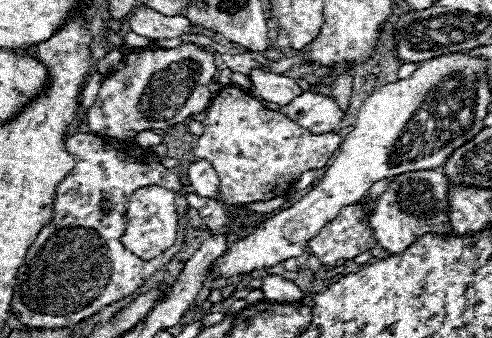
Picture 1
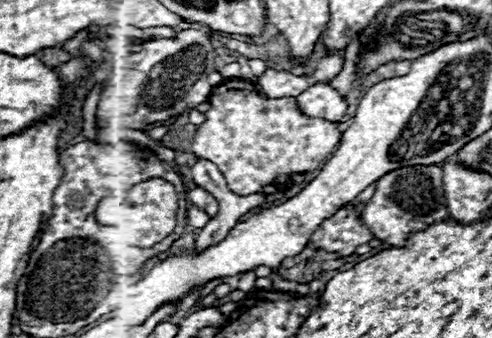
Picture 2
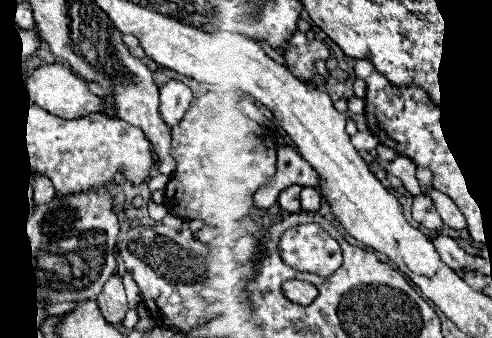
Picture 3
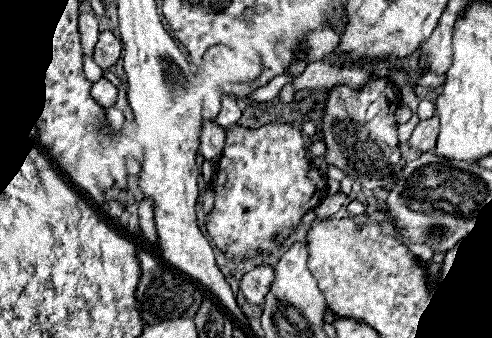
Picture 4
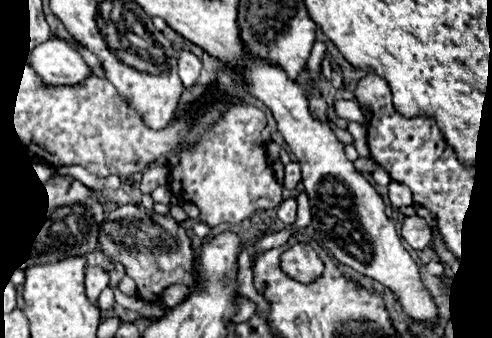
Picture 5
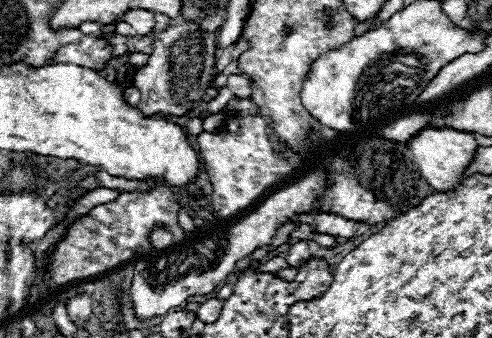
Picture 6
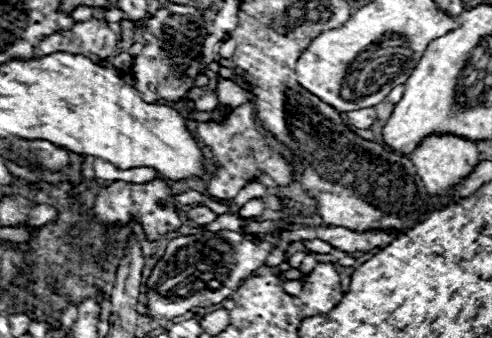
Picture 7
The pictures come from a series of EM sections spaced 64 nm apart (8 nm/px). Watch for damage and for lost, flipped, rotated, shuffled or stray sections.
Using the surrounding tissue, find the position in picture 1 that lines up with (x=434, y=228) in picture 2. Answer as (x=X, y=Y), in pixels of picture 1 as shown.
(x=434, y=234)

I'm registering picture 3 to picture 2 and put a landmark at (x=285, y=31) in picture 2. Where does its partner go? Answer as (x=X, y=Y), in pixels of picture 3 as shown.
(x=110, y=159)

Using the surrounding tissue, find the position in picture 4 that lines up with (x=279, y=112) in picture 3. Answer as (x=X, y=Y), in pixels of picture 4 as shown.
(x=188, y=199)

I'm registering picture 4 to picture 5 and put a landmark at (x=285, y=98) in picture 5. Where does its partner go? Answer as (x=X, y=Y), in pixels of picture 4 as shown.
(x=176, y=226)

